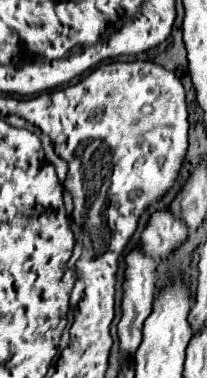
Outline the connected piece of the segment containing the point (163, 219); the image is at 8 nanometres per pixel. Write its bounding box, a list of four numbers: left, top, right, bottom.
[142,208,186,260]

